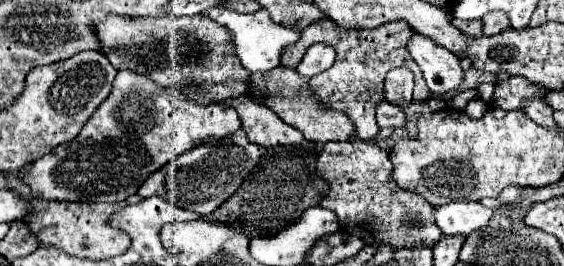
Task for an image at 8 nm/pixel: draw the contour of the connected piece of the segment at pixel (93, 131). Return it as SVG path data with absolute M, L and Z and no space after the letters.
M118 70L110 96L98 106L94 116L86 122L78 138L68 144L56 146L50 154L42 156L30 168L22 168L24 182L30 184L32 194L40 194L44 200L66 200L66 202L122 202L136 194L142 182L158 168L166 166L172 158L192 150L202 142L212 142L234 134L240 128L236 110L222 104L196 104L182 98L180 90L156 86L150 78L134 74L130 70Z

